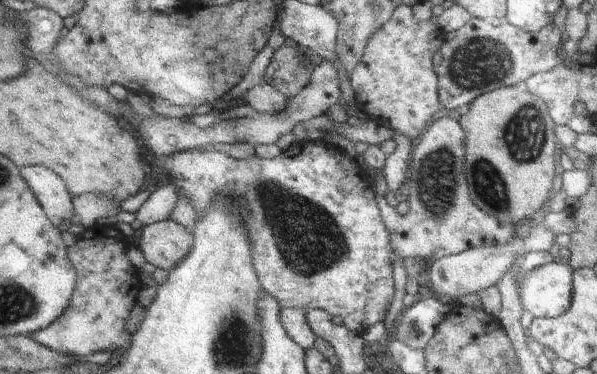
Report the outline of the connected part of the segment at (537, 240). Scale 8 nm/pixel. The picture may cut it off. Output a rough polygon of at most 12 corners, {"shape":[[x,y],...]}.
{"shape":[[530,224],[506,243],[469,248],[430,265],[437,294],[480,294],[531,251],[554,251]]}

